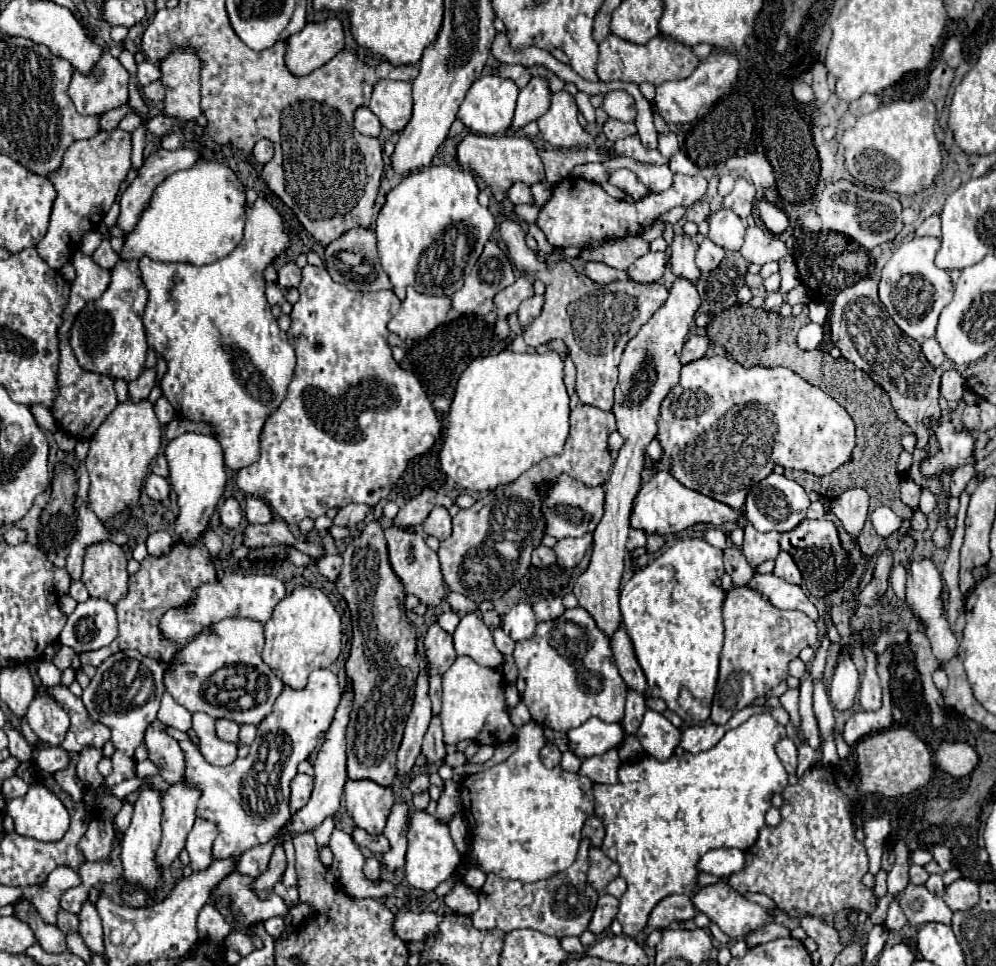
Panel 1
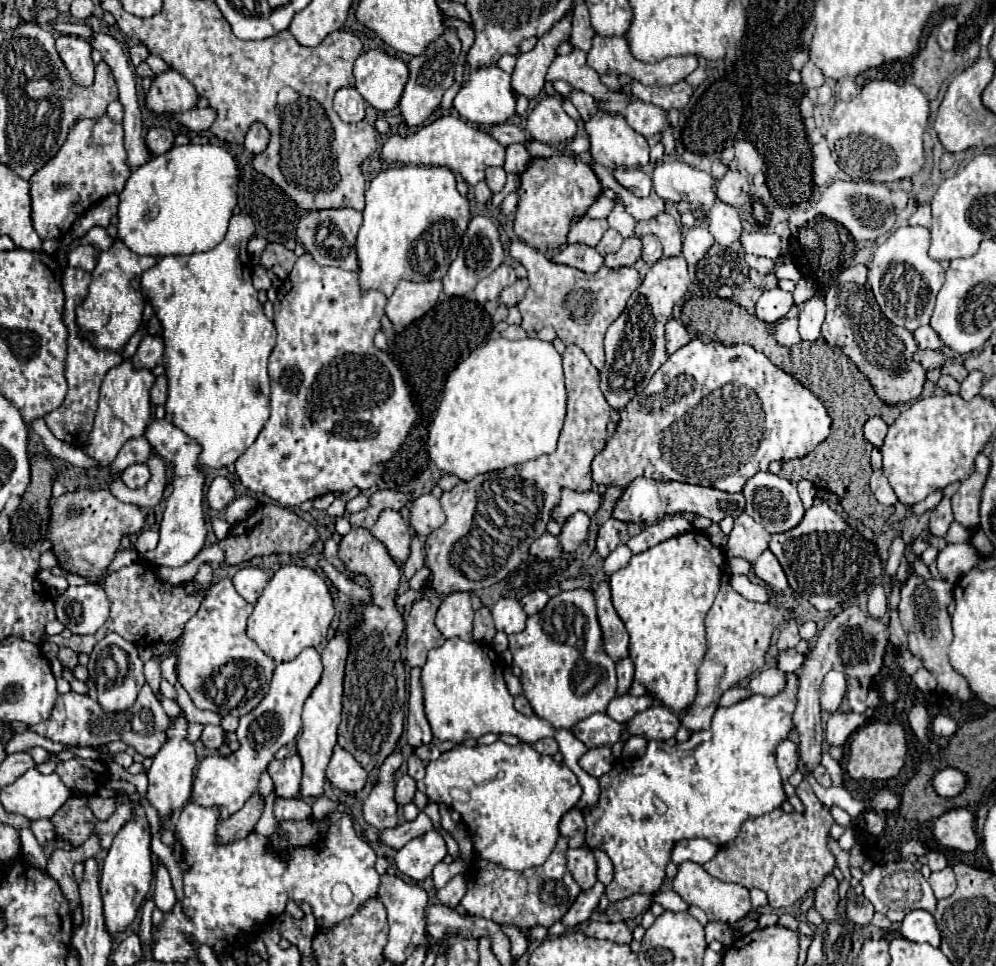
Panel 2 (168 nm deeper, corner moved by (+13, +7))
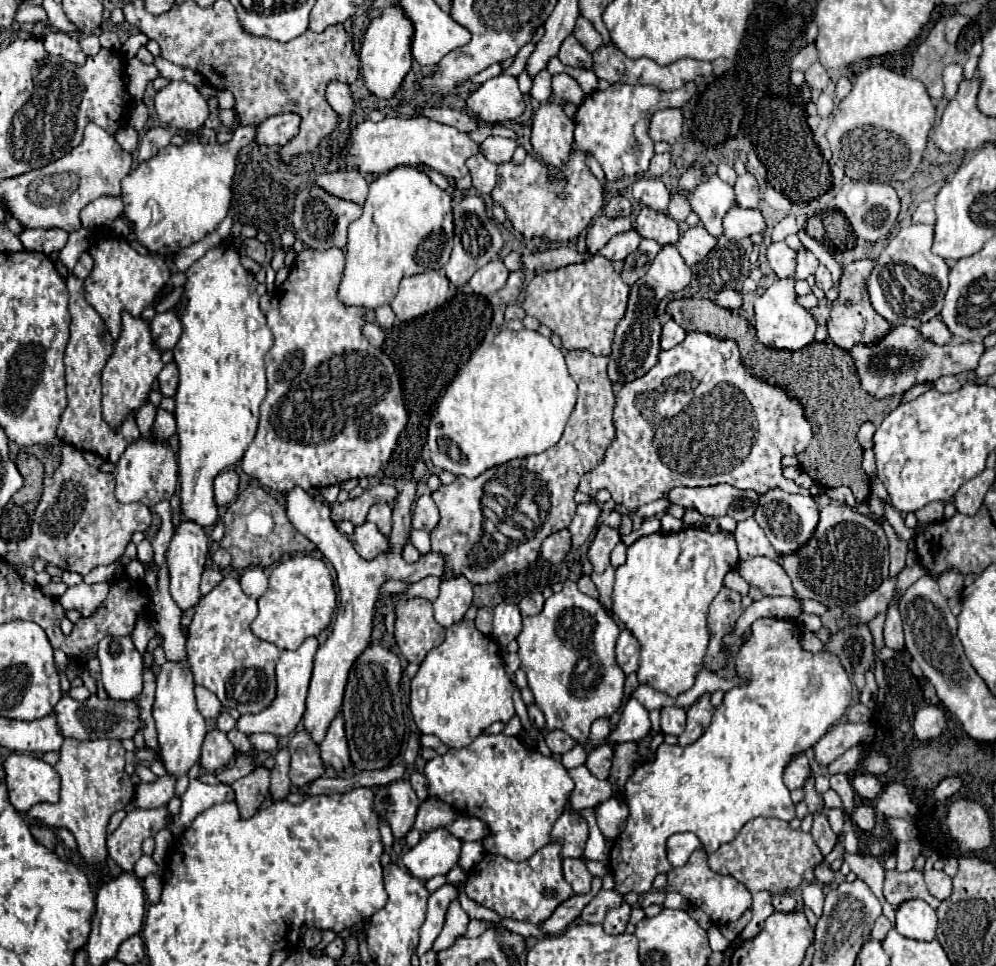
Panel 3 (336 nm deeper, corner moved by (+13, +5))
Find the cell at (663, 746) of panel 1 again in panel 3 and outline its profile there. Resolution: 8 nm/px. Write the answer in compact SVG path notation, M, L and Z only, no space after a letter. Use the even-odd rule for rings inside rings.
M664 707L662 709L662 733L670 733L670 735L680 735L686 727L686 709L682 707Z

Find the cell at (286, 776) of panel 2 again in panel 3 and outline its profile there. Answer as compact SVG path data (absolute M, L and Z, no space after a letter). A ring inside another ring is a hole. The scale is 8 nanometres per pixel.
M298 729L290 739L290 753L292 753L292 765L290 765L290 781L298 789L304 789L308 783L318 779L326 765L320 759L320 747L312 741L310 733L306 729ZM300 743L306 743L306 749L298 749Z

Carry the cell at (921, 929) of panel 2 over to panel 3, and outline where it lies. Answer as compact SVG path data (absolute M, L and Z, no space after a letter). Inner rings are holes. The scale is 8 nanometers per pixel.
M910 899L896 907L896 931L902 937L932 941L936 937L936 911L922 899Z

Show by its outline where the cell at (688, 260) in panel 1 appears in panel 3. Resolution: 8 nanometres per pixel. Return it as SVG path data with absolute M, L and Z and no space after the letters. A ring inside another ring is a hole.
M642 207L636 217L636 231L644 239L654 239L658 245L668 245L678 241L678 225L666 213Z

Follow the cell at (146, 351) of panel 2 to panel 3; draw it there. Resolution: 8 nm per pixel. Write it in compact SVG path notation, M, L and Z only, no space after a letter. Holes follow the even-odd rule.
M170 309L164 313L156 313L154 319L150 321L150 329L158 349L166 351L166 349L174 349L174 345L178 343L182 335L182 321L176 315L176 311Z

